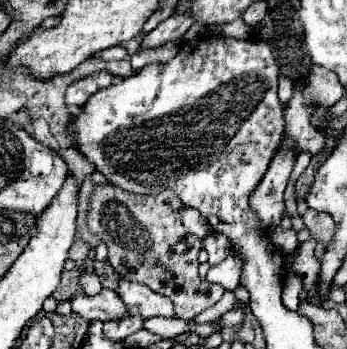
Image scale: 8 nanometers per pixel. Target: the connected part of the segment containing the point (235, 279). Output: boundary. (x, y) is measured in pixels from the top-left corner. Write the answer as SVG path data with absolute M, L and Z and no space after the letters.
M231 253L223 263L213 265L207 273L207 281L221 283L227 291L235 291L239 287L239 277L243 269L243 259L237 253Z

